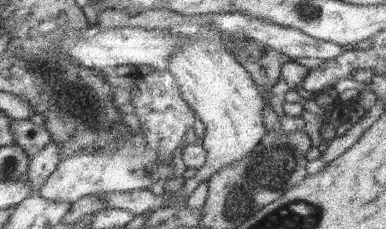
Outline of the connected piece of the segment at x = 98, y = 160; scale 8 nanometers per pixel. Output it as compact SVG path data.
M155 70L154 73L147 75L140 75L139 72L132 75L137 81L137 86L130 89L132 93L133 102L135 106L135 115L140 120L141 129L139 133L130 130L130 137L122 139L122 145L116 153L93 153L91 155L79 155L68 157L61 160L57 164L57 169L49 176L49 179L40 187L38 195L50 201L58 201L61 203L73 203L87 195L98 195L98 193L121 193L131 190L149 189L151 185L159 179L167 179L173 177L174 163L172 159L173 153L177 146L184 139L190 127L193 127L193 122L196 113L191 109L191 106L184 100L181 95L180 85L176 77L166 71Z

